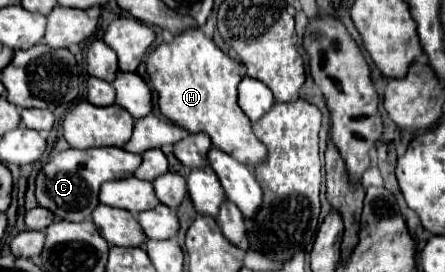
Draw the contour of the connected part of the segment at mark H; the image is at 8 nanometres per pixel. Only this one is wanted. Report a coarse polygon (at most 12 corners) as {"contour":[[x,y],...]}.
{"contour":[[203,28],[145,60],[165,118],[265,160],[237,104],[243,64]]}

